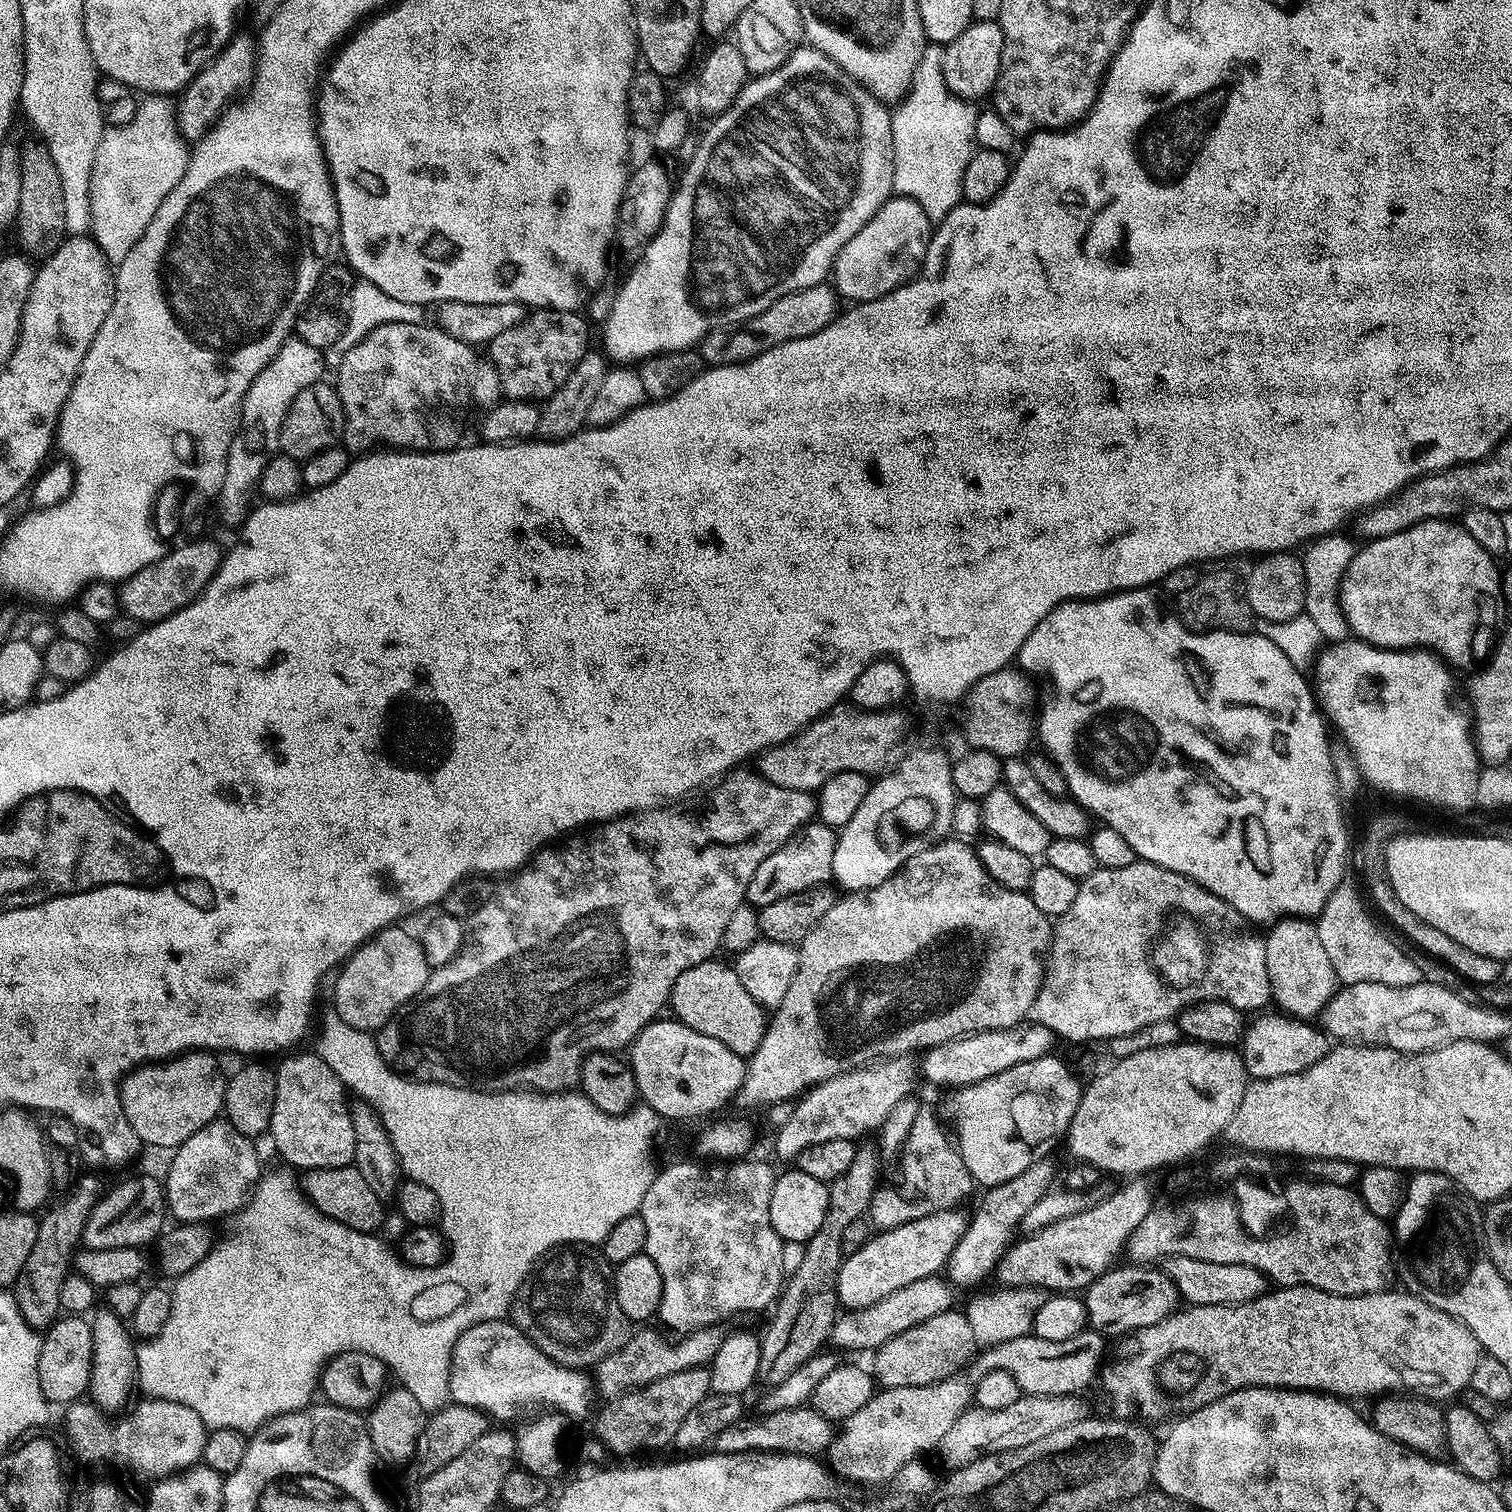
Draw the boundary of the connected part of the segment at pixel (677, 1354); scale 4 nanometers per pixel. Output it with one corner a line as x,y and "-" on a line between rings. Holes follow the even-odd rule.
719,1327
700,1328
697,1332
683,1335
677,1344
667,1344
656,1332
637,1331
614,1354
607,1356
601,1364
595,1365
594,1380
598,1385
598,1392
604,1398
615,1398
621,1395
622,1390
641,1388
643,1384
654,1382
658,1378
666,1378
666,1374
674,1374
678,1370
687,1368
699,1368
708,1366
718,1353
722,1339
722,1332
-
596,1372
596,1376
595,1376

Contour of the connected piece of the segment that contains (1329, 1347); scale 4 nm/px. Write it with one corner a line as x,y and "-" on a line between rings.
1294,1284
1265,1291
1263,1296
1257,1296
1256,1299
1248,1300
1244,1304
1231,1306
1194,1304
1184,1306
1154,1326
1146,1326
1134,1333
1125,1335
1117,1343
1121,1344
1113,1352
1111,1349
1110,1355
1101,1363
1098,1369
1098,1383
1100,1382
1101,1386
1104,1387
1109,1402
1116,1407
1115,1415
1119,1419
1136,1422
1144,1419
1149,1420
1152,1424
1165,1423
1164,1425
1181,1416
1189,1416
1191,1412
1198,1412
1208,1404
1220,1400
1226,1394
1237,1392
1243,1388
1290,1388
1323,1392
1341,1398
1353,1398
1352,1396
1372,1396
1371,1398
1376,1398
1385,1390
1415,1390
1421,1397
1431,1398
1436,1402
1444,1402
1447,1396
1456,1396
1463,1388
1467,1389
1472,1382
1474,1366
1478,1366
1482,1355
1478,1338
1474,1338
1474,1334
1470,1334
1470,1330
1461,1320
1456,1320
1450,1314
1430,1306
1430,1302
1426,1302
1421,1296
1407,1290
1399,1290
1400,1292
1388,1291
1369,1292
1366,1296
1339,1296
1338,1294
1330,1294
1312,1288
1309,1284

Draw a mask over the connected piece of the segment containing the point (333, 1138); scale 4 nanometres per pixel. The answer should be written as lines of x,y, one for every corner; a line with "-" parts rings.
315,1051
288,1054
280,1065
275,1065
276,1089
274,1090
274,1114
270,1137
276,1143
280,1156
288,1164
299,1170
310,1168
342,1168
353,1163
356,1155
356,1135
350,1111
350,1103
344,1095
346,1089
342,1081
330,1070
323,1058

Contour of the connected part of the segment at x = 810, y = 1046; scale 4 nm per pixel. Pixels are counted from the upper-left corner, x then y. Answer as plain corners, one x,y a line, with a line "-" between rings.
945,838
932,848
922,850
914,858
905,862
895,874
886,882
868,889
866,892
849,892
841,895
822,914
818,926
806,934
804,941
798,945
800,957
794,974
794,982
790,982
790,990
786,990
786,998
771,1013
764,1029
764,1037
754,1050
754,1054
747,1057
744,1070
744,1081
735,1094
734,1104
740,1108
759,1108
765,1110
772,1104
783,1100
795,1101
797,1097
815,1088
817,1084
826,1082
835,1076
853,1072
856,1068
867,1068
868,1065
893,1058
904,1058
907,1052
923,1053
925,1050
957,1040
963,1036
973,1036
976,1032
990,1032
992,1030
1006,1030
1015,1028
1029,1019
1034,998
1039,996
1044,982
1046,967
1046,953
1052,943
1054,931
1053,921
1028,897
1027,891
1015,892
1003,888
984,873
975,851
967,848
965,841
960,838

